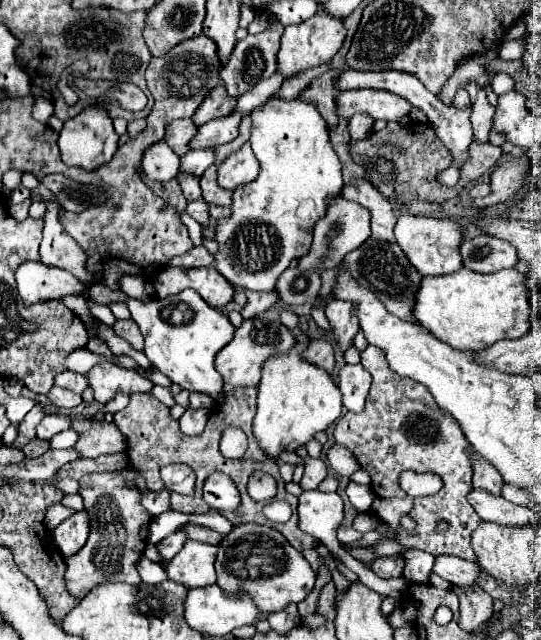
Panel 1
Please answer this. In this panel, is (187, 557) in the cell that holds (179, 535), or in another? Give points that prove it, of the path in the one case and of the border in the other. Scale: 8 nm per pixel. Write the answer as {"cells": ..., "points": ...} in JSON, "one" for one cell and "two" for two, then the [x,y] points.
{"cells":"two","points":[[164,564],[171,561],[188,540]]}

